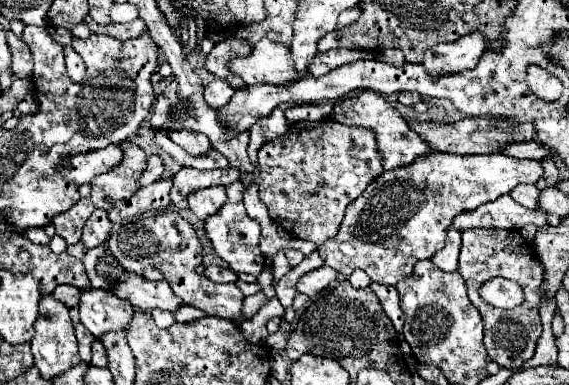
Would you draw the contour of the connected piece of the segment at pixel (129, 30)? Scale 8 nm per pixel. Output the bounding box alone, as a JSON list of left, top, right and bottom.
[84,17,147,41]

